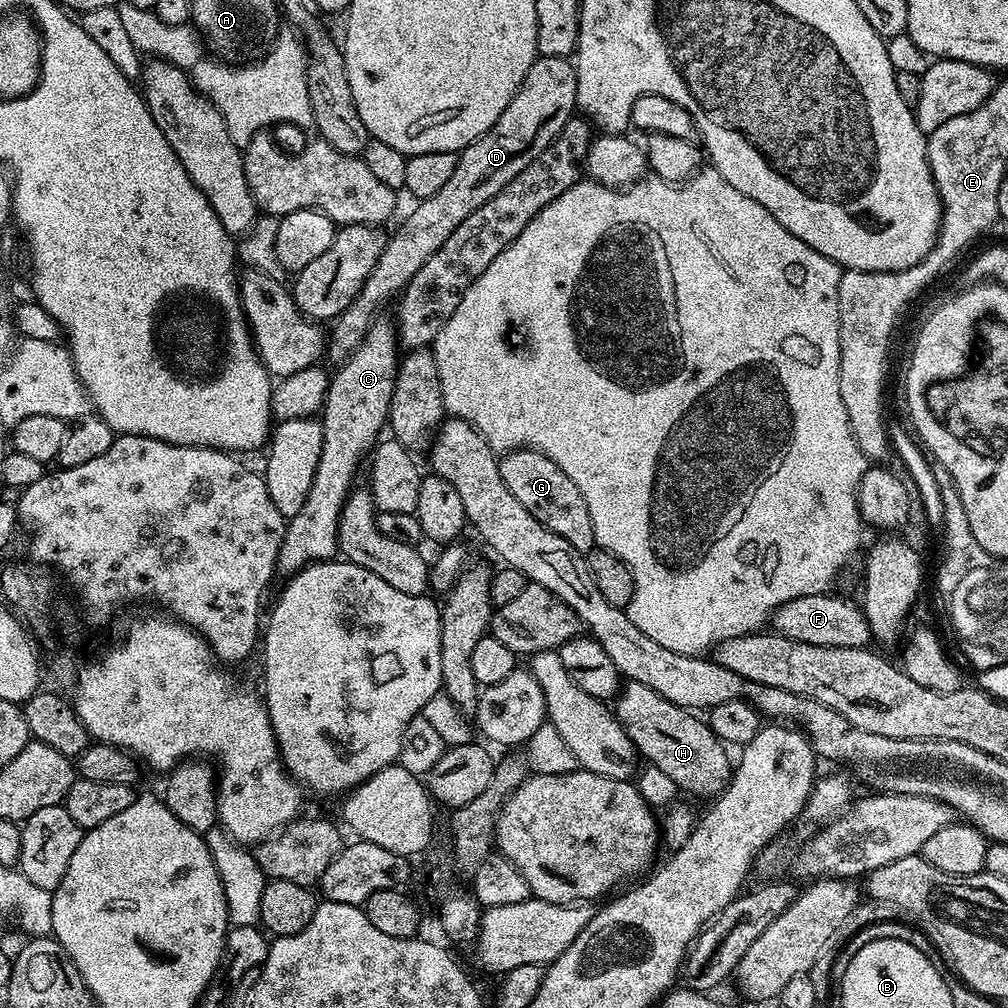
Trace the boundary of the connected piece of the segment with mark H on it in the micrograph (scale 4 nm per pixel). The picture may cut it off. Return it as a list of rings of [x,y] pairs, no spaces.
[[[633,680],[621,687],[614,700],[616,720],[626,730],[630,742],[651,767],[666,774],[673,789],[689,792],[692,796],[715,798],[724,791],[732,775],[733,761],[728,761],[729,749],[713,734],[695,711],[674,706],[662,694]]]

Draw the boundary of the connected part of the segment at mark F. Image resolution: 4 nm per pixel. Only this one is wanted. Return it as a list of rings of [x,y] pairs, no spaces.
[[[834,593],[802,595],[783,603],[773,612],[772,626],[777,635],[790,638],[792,641],[807,642],[811,645],[838,646],[839,648],[867,647],[872,635],[868,619],[863,609]]]

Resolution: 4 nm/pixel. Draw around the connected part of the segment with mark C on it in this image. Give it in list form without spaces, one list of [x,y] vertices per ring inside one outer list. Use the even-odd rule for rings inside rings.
[[[377,318],[366,330],[362,342],[347,360],[339,365],[335,373],[331,373],[328,381],[328,394],[322,407],[322,458],[318,458],[318,470],[314,470],[314,482],[310,486],[310,494],[306,496],[306,503],[298,514],[294,514],[287,521],[282,538],[280,553],[276,559],[277,569],[284,574],[291,574],[305,568],[307,564],[318,564],[333,559],[337,555],[340,543],[338,542],[338,526],[344,503],[348,500],[349,492],[353,491],[357,483],[356,471],[360,468],[360,459],[367,457],[381,439],[382,433],[388,424],[388,411],[394,394],[394,382],[398,367],[398,337],[396,325],[391,319]]]

